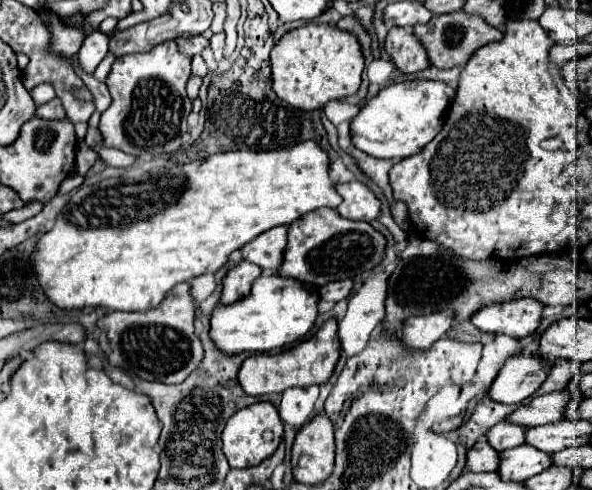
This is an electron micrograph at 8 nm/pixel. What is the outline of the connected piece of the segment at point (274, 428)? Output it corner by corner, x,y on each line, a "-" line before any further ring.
256,402
238,410
228,422
222,432
222,452
228,458
230,468
248,468
260,464
264,458
272,456
282,440
284,426
278,416
278,410
270,402

